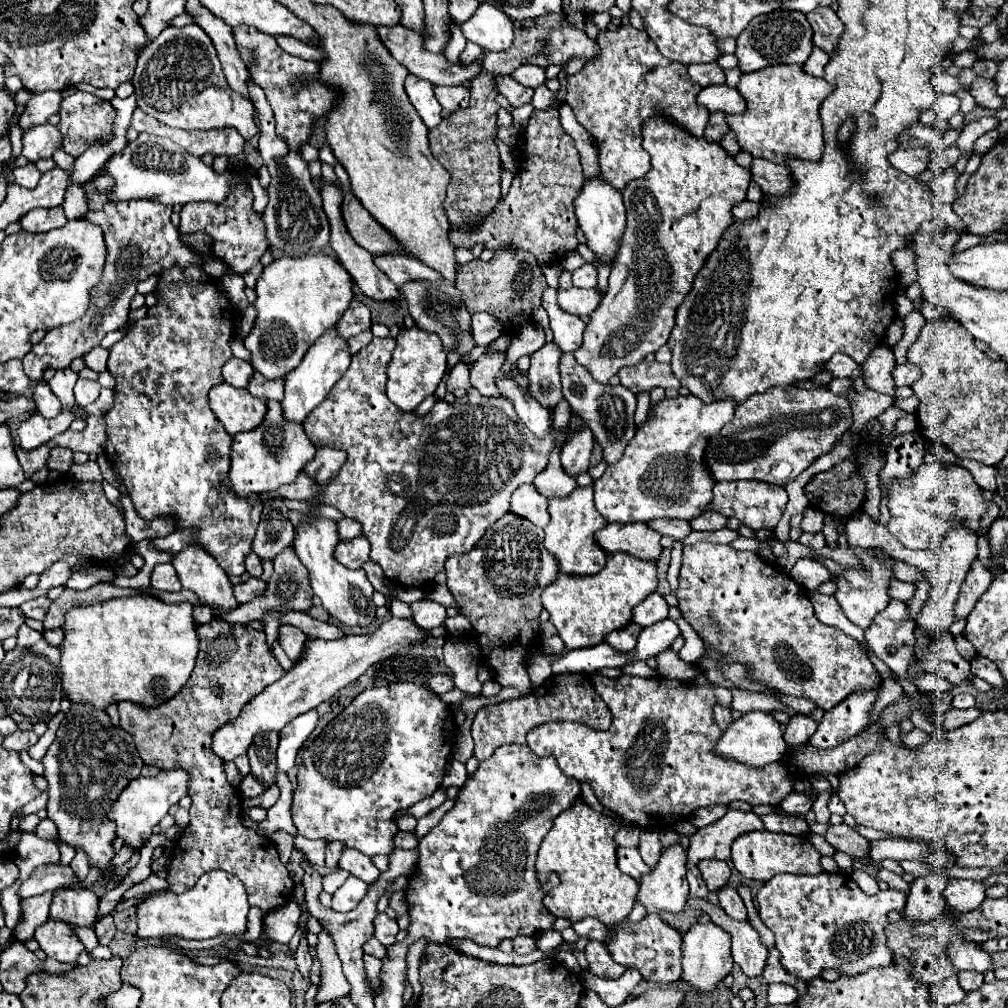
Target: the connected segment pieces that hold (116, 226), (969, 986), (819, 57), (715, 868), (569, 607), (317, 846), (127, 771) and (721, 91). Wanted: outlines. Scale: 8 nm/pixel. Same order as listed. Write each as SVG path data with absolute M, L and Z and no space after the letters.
M91 180L83 188L89 202L89 212L85 220L101 226L107 244L107 262L101 276L103 280L91 290L89 308L83 318L47 330L45 338L39 344L35 344L31 352L23 358L25 374L33 382L39 382L47 368L67 368L73 358L83 356L91 348L99 346L107 332L119 330L129 320L129 302L137 292L137 284L147 276L161 274L163 270L171 270L173 266L187 268L189 264L199 266L207 276L215 280L231 272L231 268L213 254L203 256L201 252L195 252L181 240L179 230L171 224L171 206L155 204L155 200L127 200L111 204L101 196L91 196Z
M961 970L957 976L959 976L959 984L963 986L963 990L965 990L965 992L977 990L977 988L983 984L983 974L979 974L979 972Z
M815 46L813 52L811 52L811 56L809 56L809 60L803 64L803 68L811 76L823 76L823 68L825 68L827 62L829 62L829 54L823 48Z
M705 858L697 866L699 866L701 876L703 876L703 880L705 880L705 884L707 884L709 890L719 890L719 888L727 886L729 876L731 876L731 868L727 866L725 860Z
M627 552L607 556L605 568L595 576L557 574L543 590L543 608L549 612L549 622L557 628L567 648L589 648L603 642L607 632L619 630L631 622L633 606L641 604L657 590L655 562L639 560Z
M303 836L295 838L295 846L305 852L305 856L319 868L325 868L325 848L327 848L327 840L309 840Z
M77 702L65 712L57 736L41 762L45 766L45 780L49 782L47 816L57 824L61 842L83 850L89 858L89 866L97 868L101 878L109 884L117 884L117 870L113 866L113 840L117 834L115 822L107 818L107 812L123 788L135 780L143 768L133 736L121 726L115 726L105 710Z
M727 84L721 86L707 86L699 92L697 102L703 104L709 112L721 110L727 114L743 114L745 112L745 100L737 92L737 88L731 88Z

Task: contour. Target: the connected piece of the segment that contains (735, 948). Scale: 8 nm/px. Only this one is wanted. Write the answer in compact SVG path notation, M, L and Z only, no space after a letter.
M689 896L691 908L701 908L709 915L711 921L719 924L731 934L731 954L733 962L739 964L739 968L749 976L755 978L765 966L767 960L767 948L759 942L759 936L751 924L741 924L737 920L731 920L720 906L713 906L707 900L697 900Z

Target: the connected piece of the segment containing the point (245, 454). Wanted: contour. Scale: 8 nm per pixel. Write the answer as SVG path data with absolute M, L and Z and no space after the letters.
M267 400L267 414L263 422L249 430L239 432L233 436L233 452L231 452L231 470L229 470L229 484L235 488L239 496L247 494L265 494L275 492L285 484L295 482L299 470L313 460L315 446L305 436L303 426L297 422L289 422L283 416L283 408L275 400Z

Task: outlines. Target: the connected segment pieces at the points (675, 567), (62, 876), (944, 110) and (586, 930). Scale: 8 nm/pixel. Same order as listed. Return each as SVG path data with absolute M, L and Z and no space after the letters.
M676 540L671 549L671 561L667 572L667 580L673 594L679 586L678 575L682 562L683 546L681 541Z
M45 864L37 866L31 876L19 886L19 898L39 896L47 890L57 890L61 886L71 884L71 868L61 864Z
M939 94L935 104L931 106L931 110L939 116L949 120L949 116L953 116L959 110L959 98L957 96L949 96L949 94Z
M583 918L583 920L577 920L577 922L573 922L573 926L571 926L575 932L577 932L577 936L579 938L589 938L589 940L599 940L599 942L603 942L605 938L607 938L607 932L605 932L605 924L603 922L599 922L597 918Z

